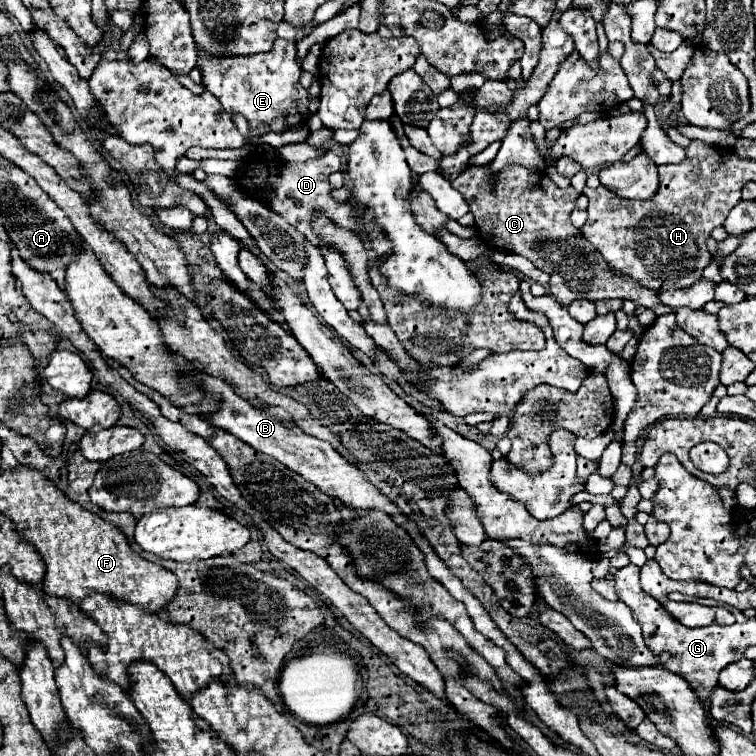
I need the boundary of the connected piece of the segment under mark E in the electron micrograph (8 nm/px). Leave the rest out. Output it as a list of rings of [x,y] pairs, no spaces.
[[[278,38],[270,52],[234,58],[204,58],[200,72],[206,90],[220,100],[228,114],[242,114],[252,130],[268,124],[272,132],[284,132],[304,124],[310,118],[310,100],[306,90],[300,86],[302,68],[296,56],[296,42]]]

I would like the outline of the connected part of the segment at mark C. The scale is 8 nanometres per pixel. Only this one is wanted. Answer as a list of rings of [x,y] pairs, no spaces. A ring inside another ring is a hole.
[[[472,166],[462,170],[462,174],[452,182],[454,188],[464,196],[474,214],[476,226],[484,242],[494,248],[506,248],[514,254],[528,258],[536,268],[550,274],[550,292],[562,304],[568,306],[572,300],[604,300],[604,298],[630,298],[642,308],[650,308],[656,316],[676,312],[678,326],[682,326],[690,336],[702,344],[724,352],[730,344],[718,328],[718,316],[690,310],[690,308],[668,308],[658,300],[654,290],[640,286],[624,274],[614,272],[602,256],[580,236],[570,222],[570,209],[575,207],[576,196],[580,194],[572,187],[558,188],[544,172],[528,172],[520,166],[504,168],[498,174],[494,186],[488,184],[488,168]]]

